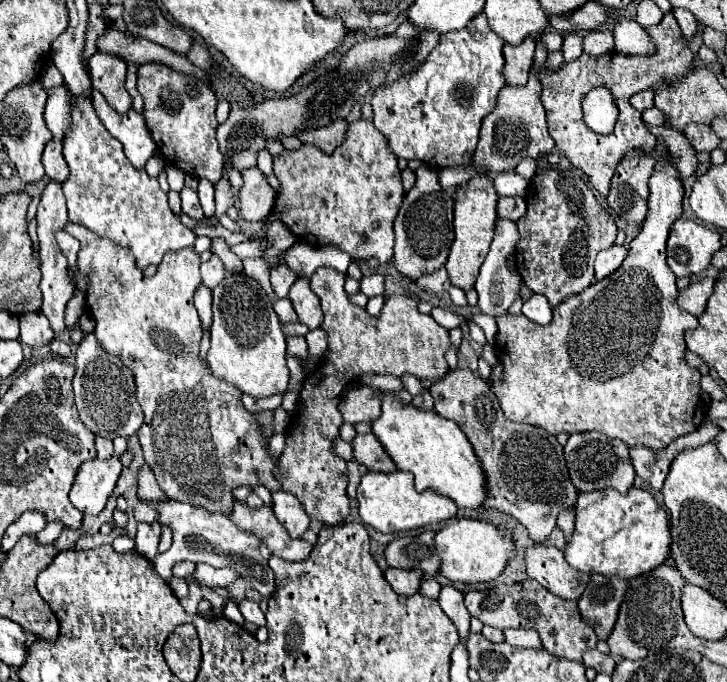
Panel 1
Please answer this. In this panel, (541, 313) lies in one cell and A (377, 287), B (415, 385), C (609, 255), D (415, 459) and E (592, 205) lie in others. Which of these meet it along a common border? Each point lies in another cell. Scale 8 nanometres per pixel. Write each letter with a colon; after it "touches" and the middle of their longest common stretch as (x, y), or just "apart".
A: apart
B: apart
C: apart
D: apart
E: touches (545, 297)

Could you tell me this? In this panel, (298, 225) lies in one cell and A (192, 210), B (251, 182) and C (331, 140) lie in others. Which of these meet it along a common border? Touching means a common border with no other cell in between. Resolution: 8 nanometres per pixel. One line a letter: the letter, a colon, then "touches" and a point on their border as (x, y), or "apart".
A: apart
B: touches (272, 206)
C: touches (334, 149)

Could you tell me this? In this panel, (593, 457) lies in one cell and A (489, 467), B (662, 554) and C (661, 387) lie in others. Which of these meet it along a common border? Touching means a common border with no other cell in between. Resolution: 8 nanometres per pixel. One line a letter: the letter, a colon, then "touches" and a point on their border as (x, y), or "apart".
A: touches (568, 471)
B: touches (608, 487)
C: touches (604, 434)

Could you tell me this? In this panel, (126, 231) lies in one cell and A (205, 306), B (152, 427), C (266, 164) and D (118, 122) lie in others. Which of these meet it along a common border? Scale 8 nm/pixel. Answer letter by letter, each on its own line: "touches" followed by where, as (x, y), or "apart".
A: apart
B: touches (110, 240)
C: apart
D: touches (113, 136)

